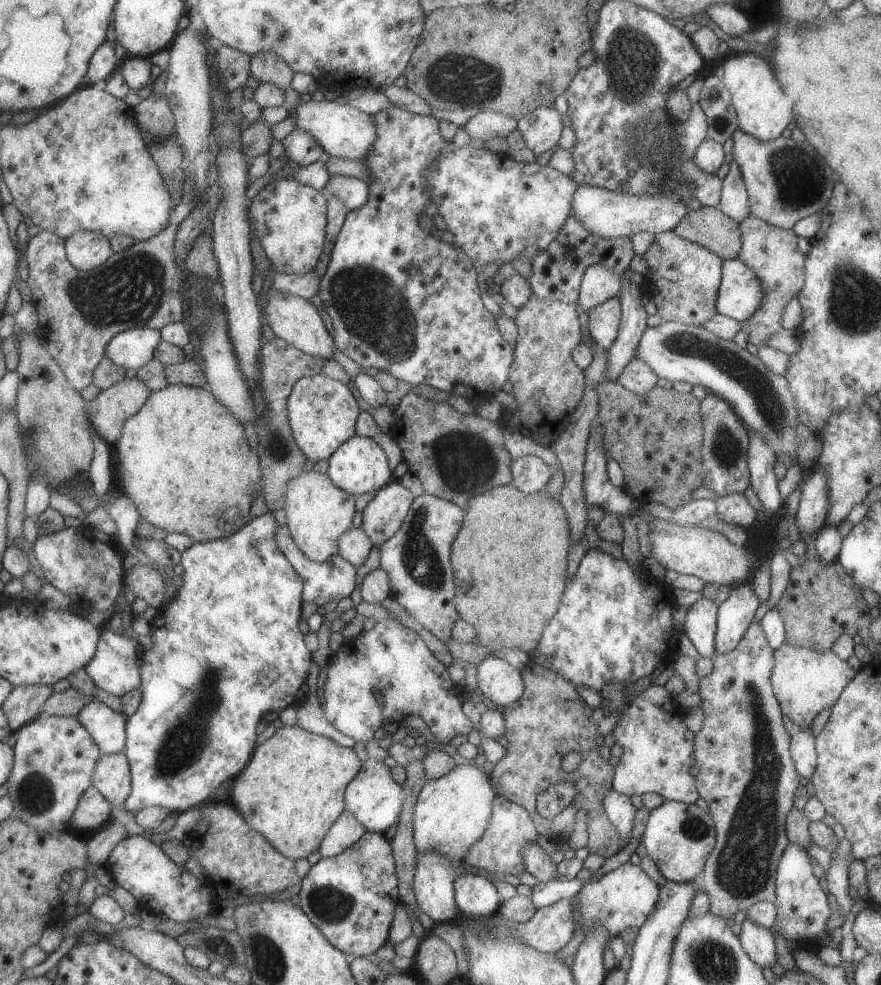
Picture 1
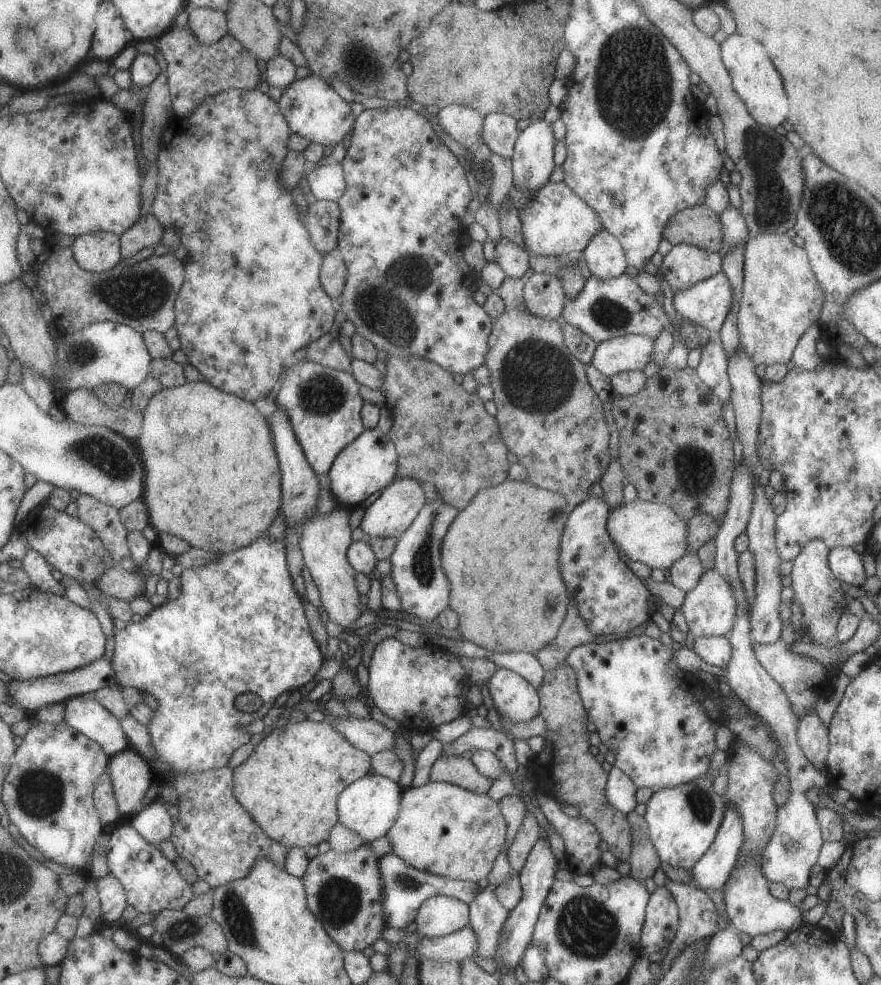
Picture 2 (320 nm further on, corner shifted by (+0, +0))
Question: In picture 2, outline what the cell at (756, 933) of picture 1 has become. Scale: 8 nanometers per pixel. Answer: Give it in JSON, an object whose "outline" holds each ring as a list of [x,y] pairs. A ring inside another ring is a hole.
{"outline":[[[755,859],[748,863],[740,862],[734,867],[728,879],[721,888],[722,900],[725,904],[725,912],[728,922],[734,926],[738,932],[745,932],[751,938],[757,934],[767,934],[774,930],[795,930],[804,924],[801,921],[801,913],[795,905],[791,905],[787,900],[775,898],[768,889],[768,880],[760,869],[760,862]]]}

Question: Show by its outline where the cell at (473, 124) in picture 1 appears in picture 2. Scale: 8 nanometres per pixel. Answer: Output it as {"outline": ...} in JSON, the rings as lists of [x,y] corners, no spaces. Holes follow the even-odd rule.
{"outline":[[[452,104],[441,107],[436,114],[440,128],[455,142],[474,150],[482,144],[483,115],[474,108]]]}

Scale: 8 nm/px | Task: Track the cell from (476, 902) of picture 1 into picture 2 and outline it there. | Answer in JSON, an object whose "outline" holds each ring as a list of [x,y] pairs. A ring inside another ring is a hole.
{"outline":[[[393,853],[378,858],[378,869],[382,882],[384,921],[386,926],[391,926],[391,928],[405,928],[416,917],[416,910],[421,902],[429,897],[445,895],[456,898],[468,905],[480,891],[474,882],[456,881],[417,870]]]}

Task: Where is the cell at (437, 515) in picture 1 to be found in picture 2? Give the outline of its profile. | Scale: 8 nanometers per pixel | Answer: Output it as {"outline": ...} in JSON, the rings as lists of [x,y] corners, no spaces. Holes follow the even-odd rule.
{"outline":[[[440,498],[425,503],[413,522],[397,537],[398,541],[389,556],[391,570],[402,611],[422,621],[435,622],[437,615],[448,607],[450,582],[440,563],[440,546],[447,527],[458,510]]]}

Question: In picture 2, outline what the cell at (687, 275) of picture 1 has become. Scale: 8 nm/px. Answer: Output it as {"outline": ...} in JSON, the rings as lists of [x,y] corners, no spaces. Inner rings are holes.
{"outline":[[[685,243],[672,245],[662,257],[660,267],[663,279],[672,292],[689,288],[721,271],[719,253]]]}

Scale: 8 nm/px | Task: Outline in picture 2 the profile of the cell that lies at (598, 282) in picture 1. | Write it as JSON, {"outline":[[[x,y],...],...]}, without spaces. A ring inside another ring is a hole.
{"outline":[[[603,227],[589,239],[581,253],[590,274],[602,281],[624,273],[628,265],[619,241]]]}

